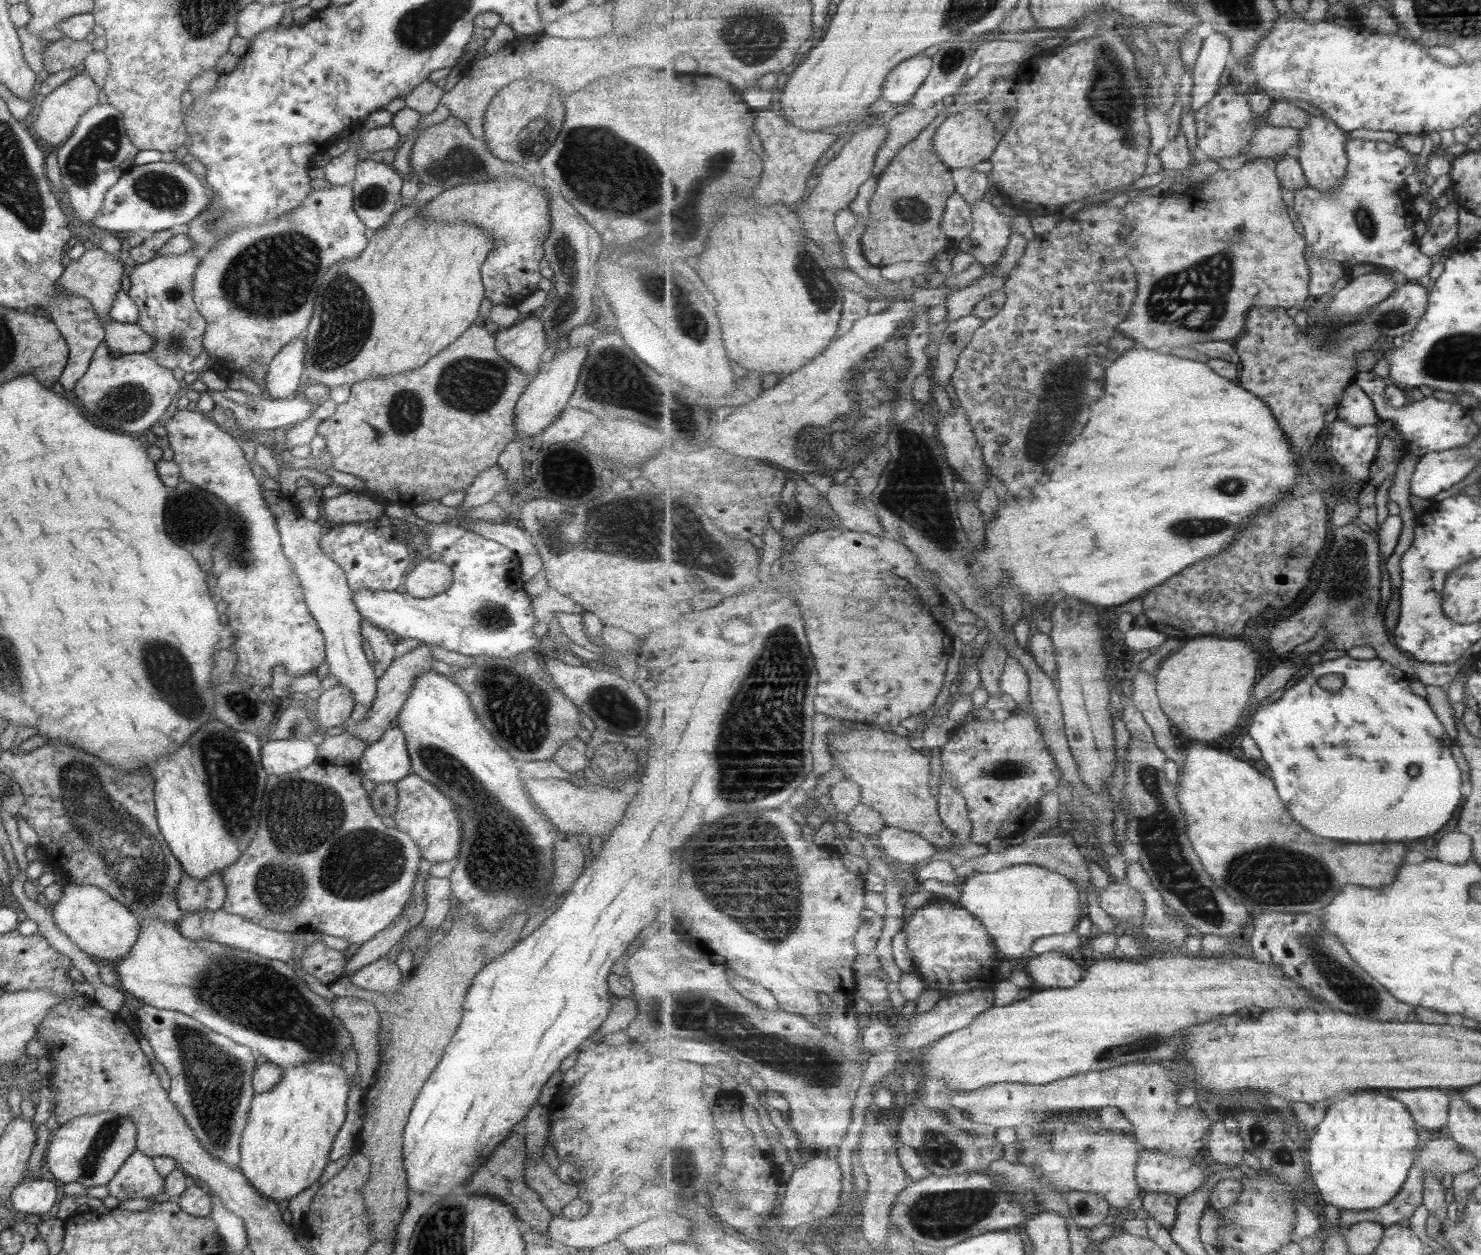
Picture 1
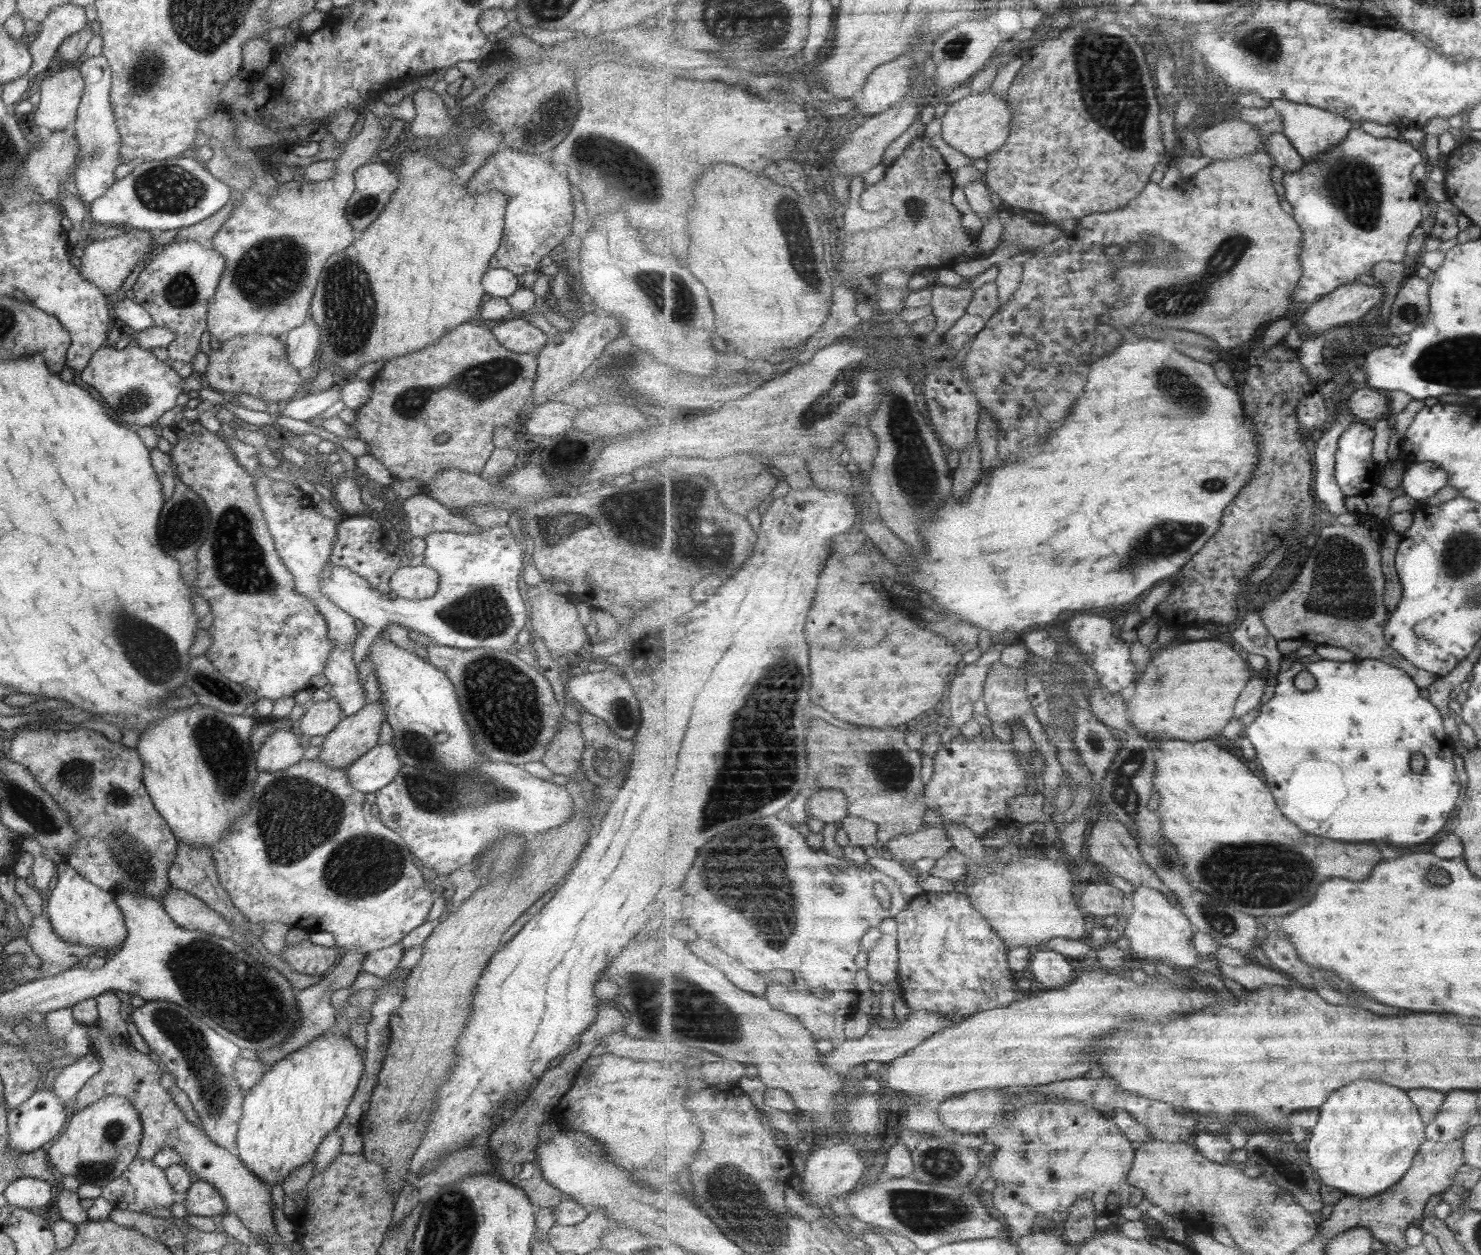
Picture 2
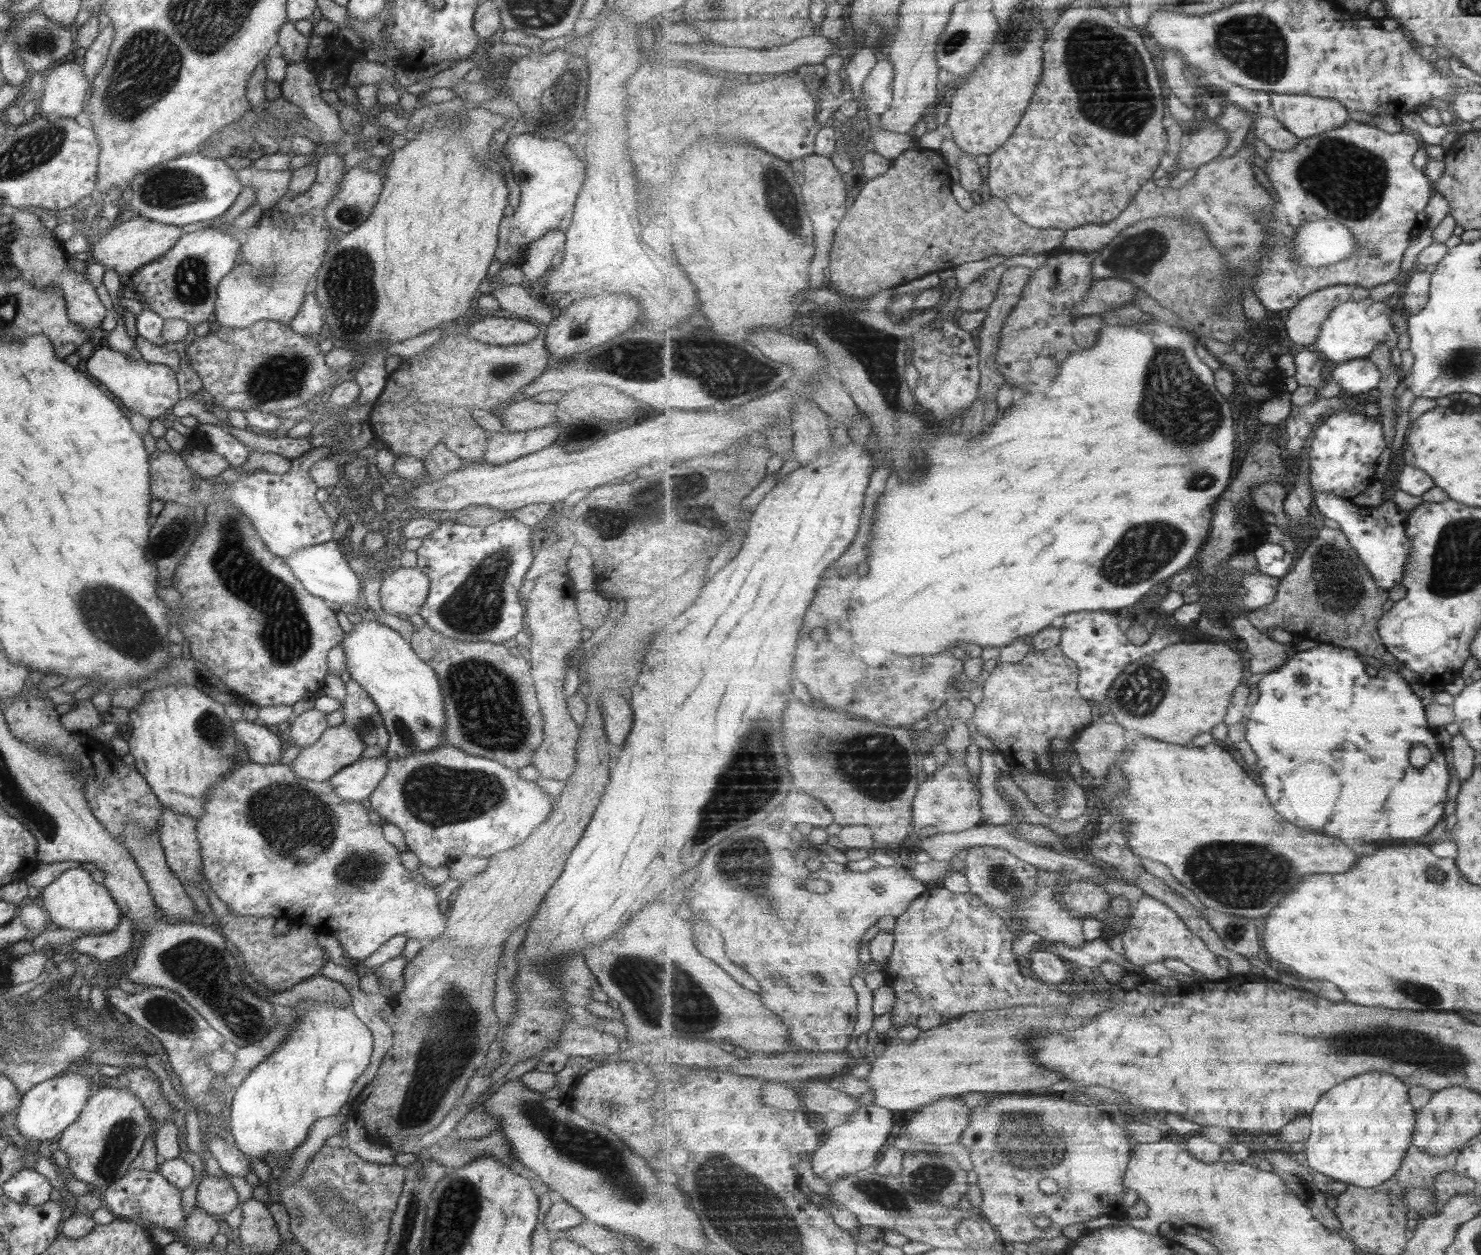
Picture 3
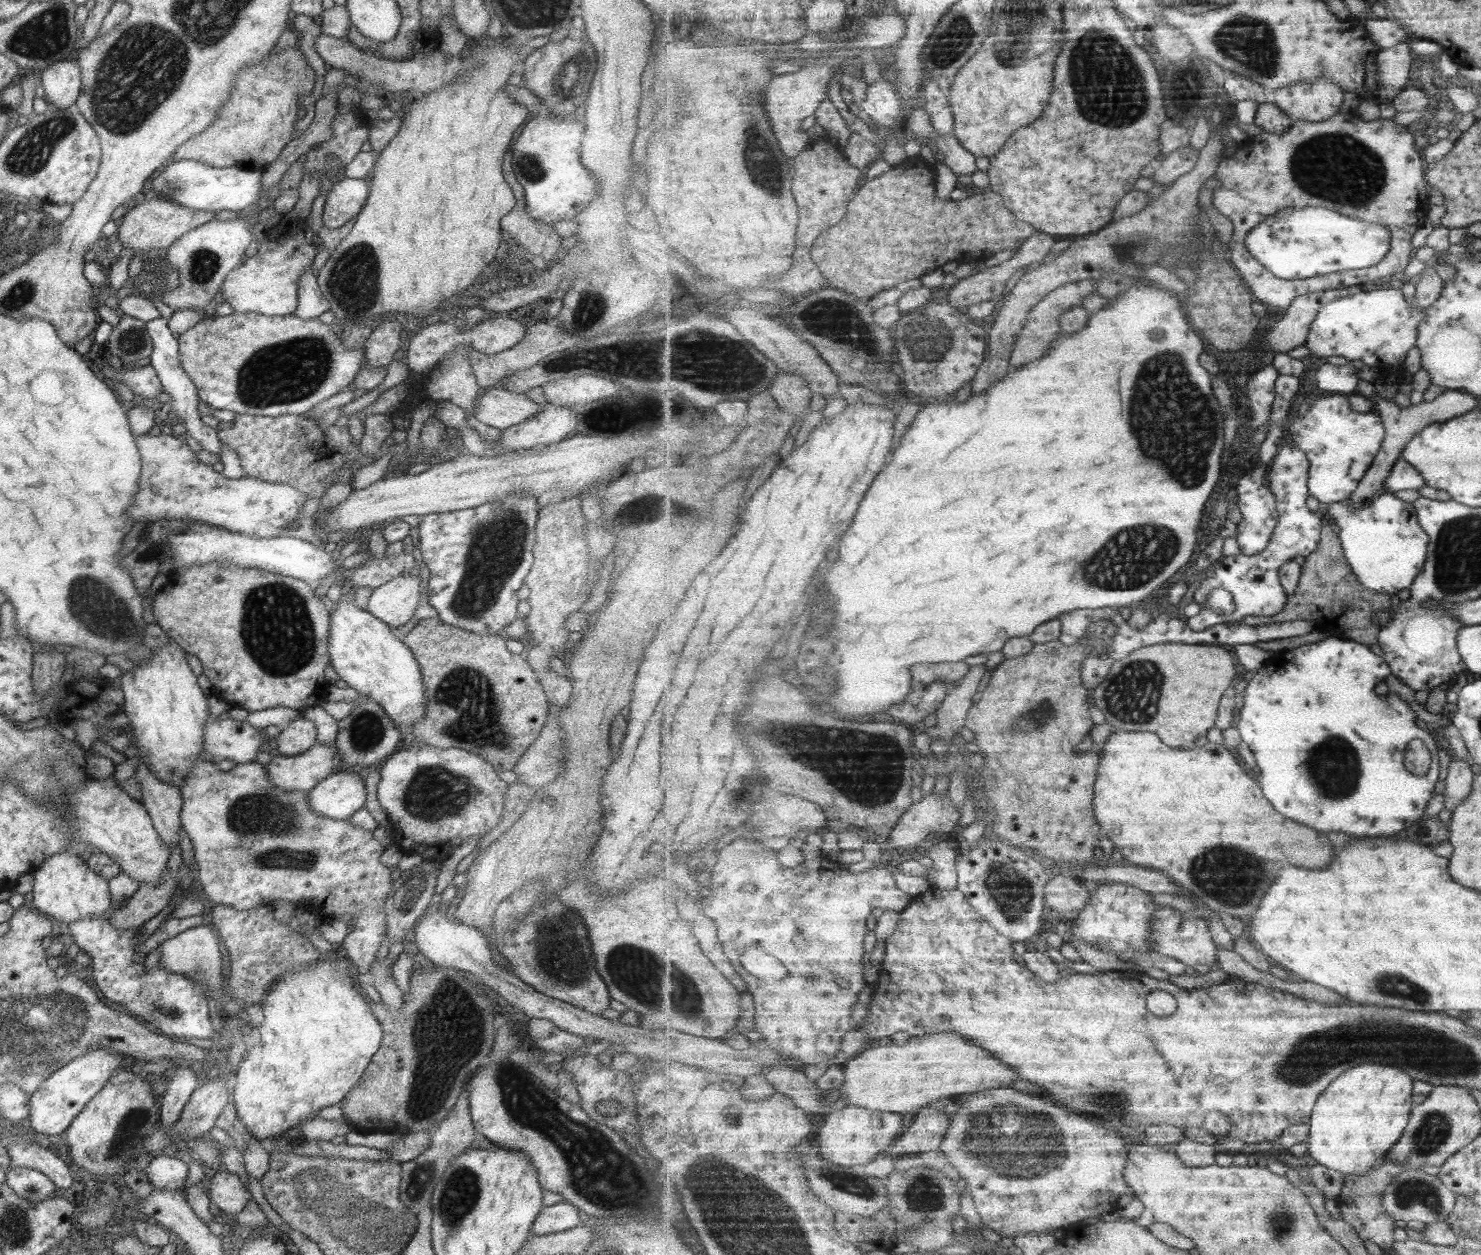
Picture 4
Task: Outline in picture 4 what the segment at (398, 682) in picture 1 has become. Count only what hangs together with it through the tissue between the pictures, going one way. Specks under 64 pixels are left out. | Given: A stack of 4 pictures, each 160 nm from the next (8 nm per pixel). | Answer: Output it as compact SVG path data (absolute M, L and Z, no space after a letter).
M315 741L305 752L272 757L264 767L272 785L290 791L309 791L326 776L334 773L342 758L334 745Z

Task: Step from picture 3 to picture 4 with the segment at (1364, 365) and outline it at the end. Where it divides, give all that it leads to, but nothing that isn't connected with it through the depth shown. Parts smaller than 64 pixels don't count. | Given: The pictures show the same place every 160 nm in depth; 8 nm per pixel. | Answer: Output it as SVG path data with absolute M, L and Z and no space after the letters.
M1351 361L1344 366L1327 362L1319 366L1315 372L1316 386L1322 391L1349 396L1355 390L1357 391L1357 386L1359 386L1358 369L1358 365Z

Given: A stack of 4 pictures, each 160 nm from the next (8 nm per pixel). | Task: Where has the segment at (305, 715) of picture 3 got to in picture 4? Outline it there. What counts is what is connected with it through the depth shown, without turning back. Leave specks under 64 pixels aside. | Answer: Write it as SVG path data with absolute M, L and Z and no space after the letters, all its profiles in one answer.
M302 715L284 723L276 738L277 750L284 757L305 752L315 741L315 724Z

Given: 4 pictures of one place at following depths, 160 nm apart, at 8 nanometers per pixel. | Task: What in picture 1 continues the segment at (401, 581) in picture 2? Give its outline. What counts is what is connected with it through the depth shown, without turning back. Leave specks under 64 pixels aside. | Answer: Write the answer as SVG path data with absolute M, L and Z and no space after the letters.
M422 560L404 578L405 593L413 598L425 599L449 588L453 580L450 566L443 561Z

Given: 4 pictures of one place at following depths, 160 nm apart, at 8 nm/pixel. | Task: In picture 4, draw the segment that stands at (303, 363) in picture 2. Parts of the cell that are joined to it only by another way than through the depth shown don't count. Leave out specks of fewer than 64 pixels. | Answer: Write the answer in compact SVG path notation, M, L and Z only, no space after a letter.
M310 266L299 277L297 294L296 309L293 313L301 320L317 318L321 312L328 309L329 302L321 296L316 277L311 273Z

